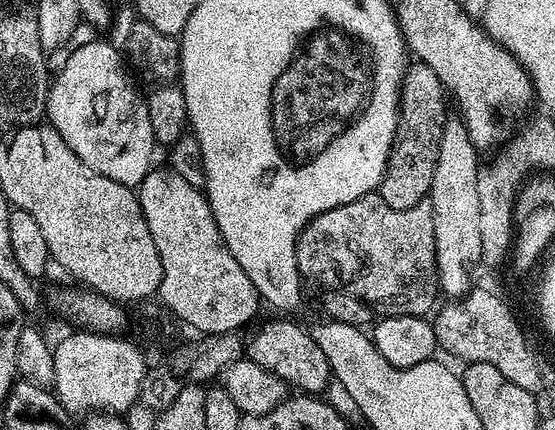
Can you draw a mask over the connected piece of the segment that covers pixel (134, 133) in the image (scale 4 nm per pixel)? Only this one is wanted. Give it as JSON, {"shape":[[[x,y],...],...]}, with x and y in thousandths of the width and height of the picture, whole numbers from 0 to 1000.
{"shape":[[[175,91],[153,105],[135,107],[124,121],[112,165],[92,181],[86,200],[85,279],[119,323],[119,333],[141,360],[141,370],[164,402],[205,416],[232,435],[249,435],[258,426],[274,374],[274,347],[283,344],[277,305],[270,295],[267,237],[261,219],[245,209],[238,179],[231,172],[232,153],[225,135],[195,95]]]}

